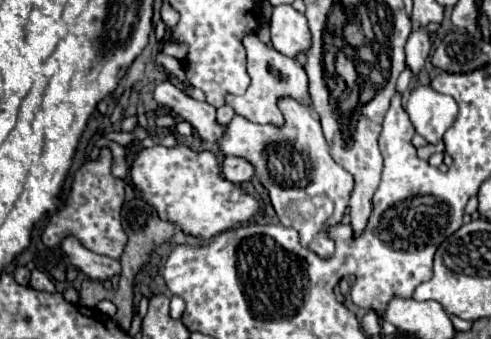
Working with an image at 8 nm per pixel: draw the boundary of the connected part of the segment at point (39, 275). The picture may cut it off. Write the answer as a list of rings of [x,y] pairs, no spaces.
[[[32,271],[32,279],[30,279],[30,287],[38,289],[38,291],[48,291],[48,293],[56,291],[54,283],[52,283],[52,281],[48,279],[48,275],[44,275],[42,271]]]

